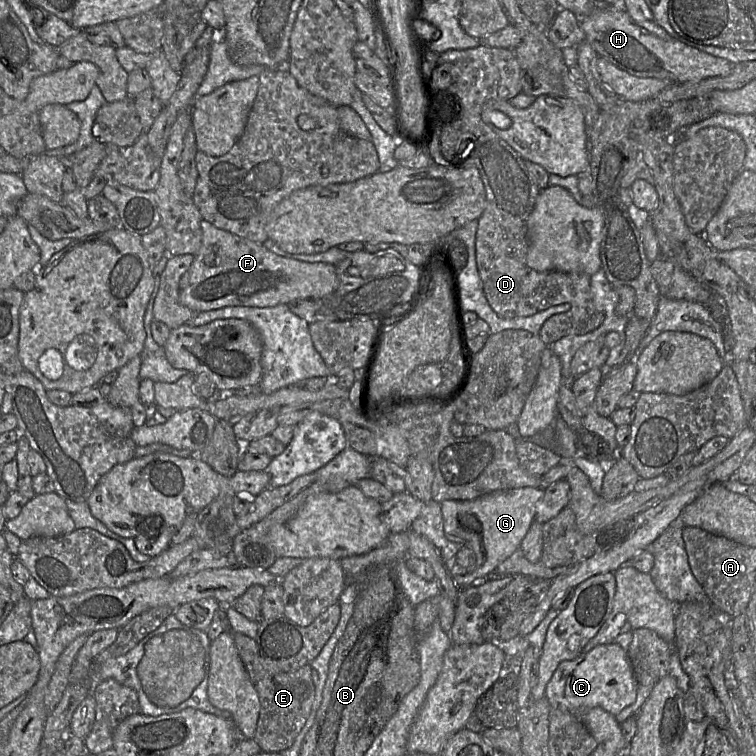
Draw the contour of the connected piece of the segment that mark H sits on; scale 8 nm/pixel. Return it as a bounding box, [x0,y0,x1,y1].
[579,9,733,84]

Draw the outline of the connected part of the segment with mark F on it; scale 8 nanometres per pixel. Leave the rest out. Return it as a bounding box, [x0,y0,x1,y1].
[179,219,339,313]

